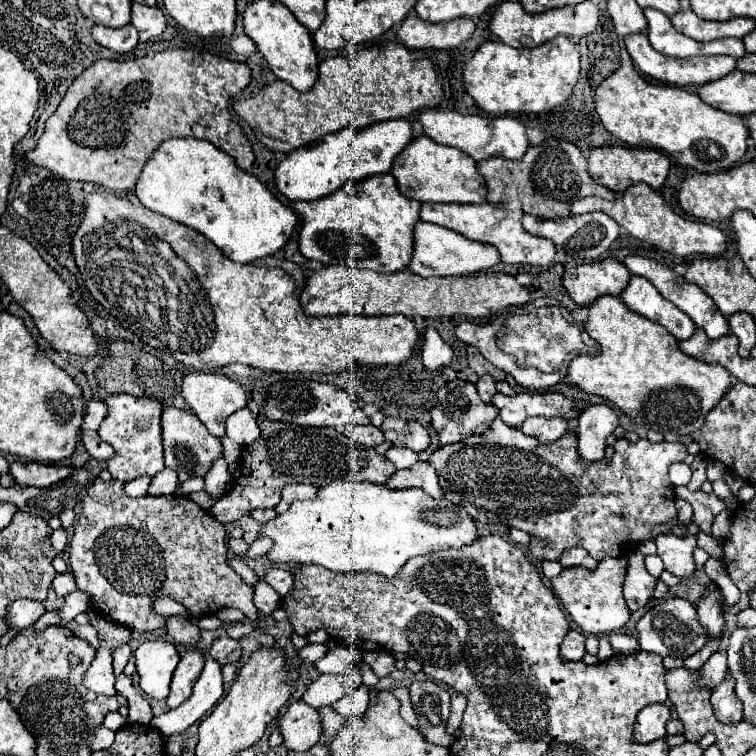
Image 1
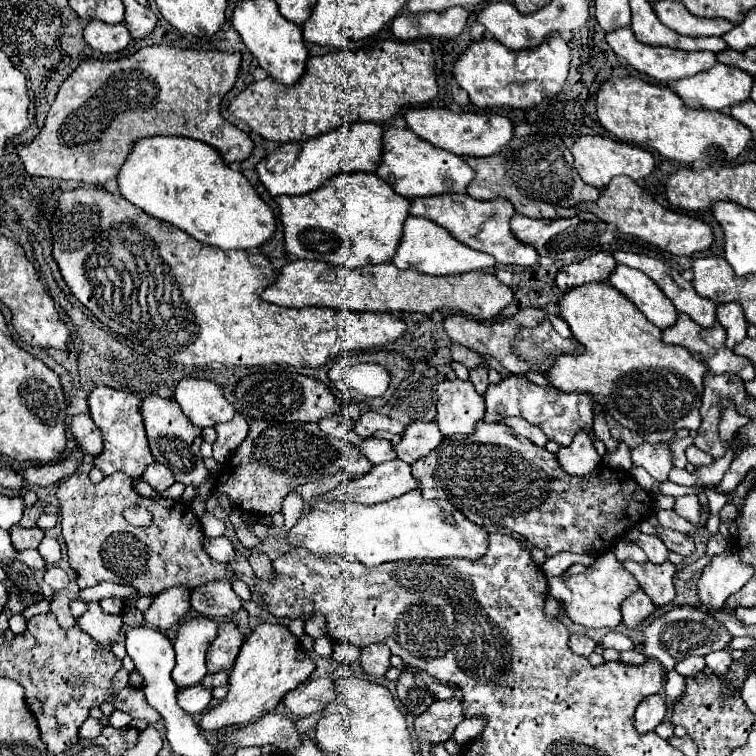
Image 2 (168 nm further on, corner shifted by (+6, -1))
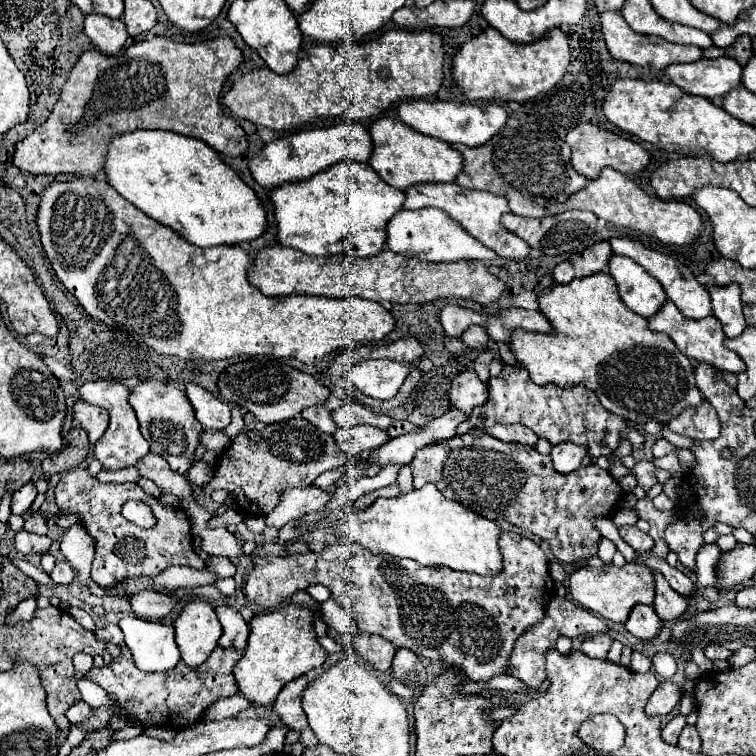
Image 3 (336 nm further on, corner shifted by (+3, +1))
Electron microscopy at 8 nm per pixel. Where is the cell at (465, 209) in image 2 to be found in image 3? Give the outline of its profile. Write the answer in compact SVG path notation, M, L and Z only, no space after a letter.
M428 182L428 184L416 184L412 188L404 190L406 200L404 200L404 208L406 210L414 210L414 208L440 208L444 210L450 218L454 218L470 236L474 236L476 240L480 240L484 246L492 248L498 256L502 258L516 258L522 260L530 254L530 248L524 240L520 240L518 236L510 234L506 228L502 228L500 224L500 216L504 212L508 212L508 202L502 196L484 192L484 190L468 190L458 186L456 182Z

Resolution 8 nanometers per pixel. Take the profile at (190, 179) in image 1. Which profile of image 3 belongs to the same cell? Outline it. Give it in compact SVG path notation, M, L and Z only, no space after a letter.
M164 130L126 132L110 140L104 172L106 172L108 184L116 188L122 198L126 198L146 216L172 228L190 244L196 244L200 248L250 242L266 230L266 210L262 208L254 190L246 186L238 178L238 174L230 166L226 166L218 158L218 154L202 140L188 138L176 132L164 132Z

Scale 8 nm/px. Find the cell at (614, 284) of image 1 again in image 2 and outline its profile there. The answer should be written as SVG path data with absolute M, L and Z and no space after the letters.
M597 252L583 262L561 268L555 280L557 280L557 286L563 292L567 292L571 288L577 288L589 282L605 282L615 268L617 268L617 262L609 252Z

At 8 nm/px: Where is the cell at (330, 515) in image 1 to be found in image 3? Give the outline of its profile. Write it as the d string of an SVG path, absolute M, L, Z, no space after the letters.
M426 484L420 490L396 498L378 498L366 510L346 512L332 522L330 528L340 540L358 542L376 554L386 552L398 558L412 558L424 566L448 566L480 576L496 576L502 568L502 552L498 548L498 538L502 534L500 526L454 500L448 500L434 484Z

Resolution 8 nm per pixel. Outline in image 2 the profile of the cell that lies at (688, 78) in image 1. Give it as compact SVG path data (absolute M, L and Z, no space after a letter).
M619 28L611 34L607 34L607 44L613 48L613 52L621 58L625 58L635 70L647 74L649 78L669 84L693 74L699 74L703 70L709 70L713 64L717 64L717 58L713 52L685 52L685 50L673 50L673 48L653 48L653 46L645 46L641 44L635 34L631 32L631 28Z

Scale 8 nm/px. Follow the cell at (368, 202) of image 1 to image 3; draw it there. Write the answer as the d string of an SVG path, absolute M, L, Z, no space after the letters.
M338 162L302 182L288 182L270 192L278 224L276 238L282 246L310 256L346 252L352 256L374 256L384 250L386 224L402 210L404 192L388 186L370 164Z

